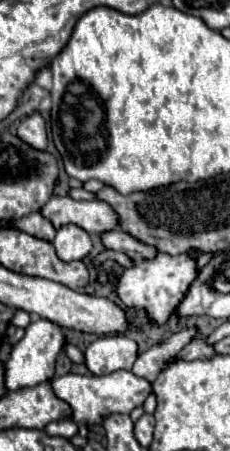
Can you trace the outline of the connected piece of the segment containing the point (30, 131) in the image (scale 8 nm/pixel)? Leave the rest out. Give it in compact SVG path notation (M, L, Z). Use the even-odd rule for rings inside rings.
M34 113L34 115L26 117L18 127L18 137L22 141L26 141L26 145L30 145L30 147L46 151L48 137L46 137L46 125L44 125L42 115Z

